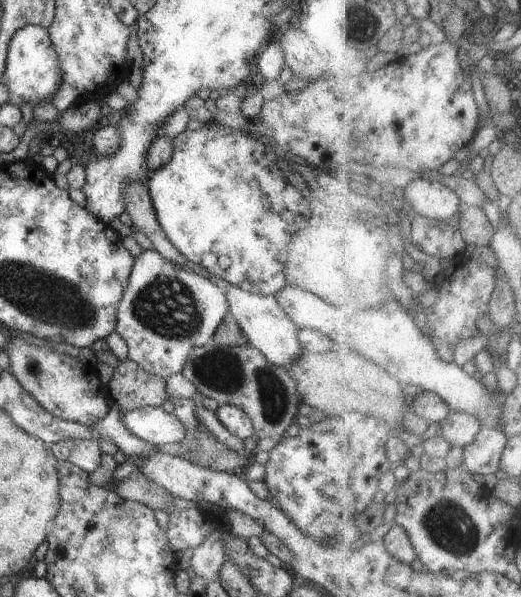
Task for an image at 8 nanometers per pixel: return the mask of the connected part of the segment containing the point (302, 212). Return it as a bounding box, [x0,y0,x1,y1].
[148,122,309,295]

